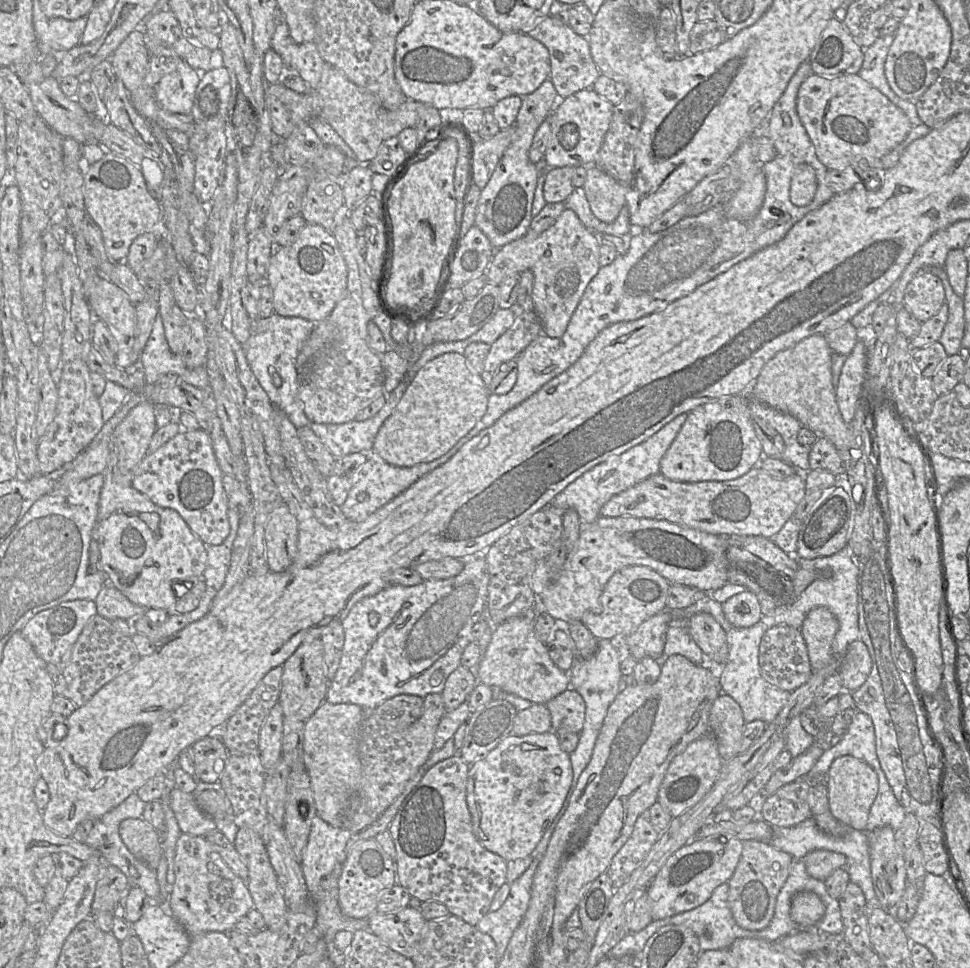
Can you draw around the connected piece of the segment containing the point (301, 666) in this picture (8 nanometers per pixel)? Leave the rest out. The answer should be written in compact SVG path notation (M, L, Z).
M320 638L302 643L282 666L279 703L283 717L306 722L325 701L329 685L323 659L323 645Z

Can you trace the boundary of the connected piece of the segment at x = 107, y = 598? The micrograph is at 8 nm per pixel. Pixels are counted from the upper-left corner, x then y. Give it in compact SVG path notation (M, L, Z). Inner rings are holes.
M105 585L94 600L99 615L109 619L125 619L133 621L144 615L145 607L131 602L124 594L112 585Z

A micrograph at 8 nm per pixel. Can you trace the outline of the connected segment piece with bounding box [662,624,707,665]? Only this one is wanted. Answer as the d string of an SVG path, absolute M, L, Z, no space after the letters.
M672 624L666 632L663 657L682 655L692 663L706 665L707 660L701 649L695 643L685 625Z

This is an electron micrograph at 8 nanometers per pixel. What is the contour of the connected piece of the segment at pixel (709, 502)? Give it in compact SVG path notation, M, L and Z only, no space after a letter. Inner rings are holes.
M758 465L729 481L678 482L660 472L614 495L600 509L600 516L645 517L665 520L720 536L749 535L771 538L794 515L805 492L806 472L776 479Z

